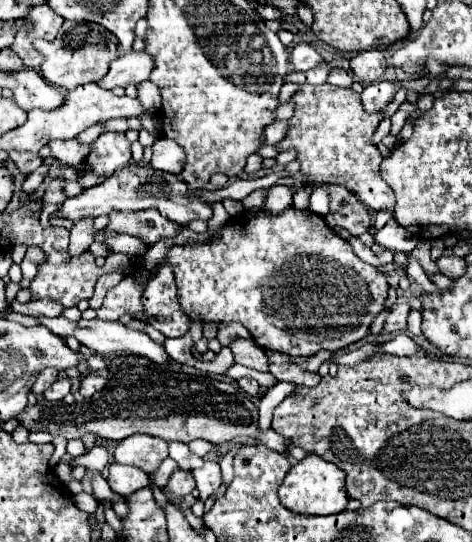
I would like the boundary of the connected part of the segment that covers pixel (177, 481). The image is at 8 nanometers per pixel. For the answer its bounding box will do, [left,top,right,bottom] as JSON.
[164,468,196,498]

